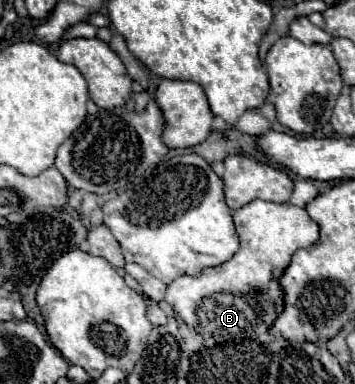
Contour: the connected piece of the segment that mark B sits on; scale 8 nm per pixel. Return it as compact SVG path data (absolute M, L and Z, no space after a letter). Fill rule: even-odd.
M257 199L237 209L233 219L241 239L239 251L219 267L177 277L165 293L165 301L181 315L187 327L195 335L205 337L205 347L265 335L283 309L285 291L279 279L289 267L291 255L299 247L309 247L319 239L319 225L307 215L307 209L291 203Z

